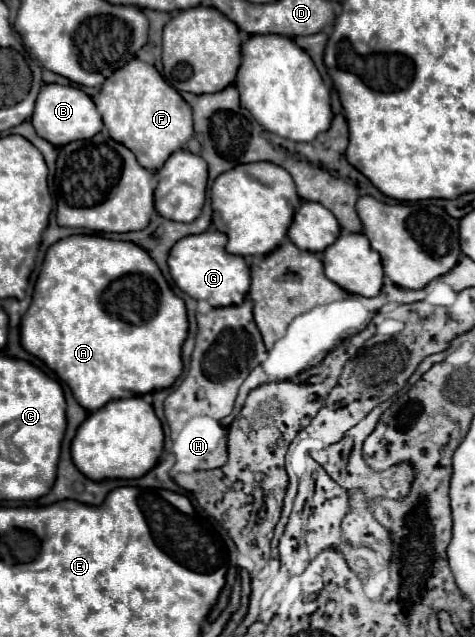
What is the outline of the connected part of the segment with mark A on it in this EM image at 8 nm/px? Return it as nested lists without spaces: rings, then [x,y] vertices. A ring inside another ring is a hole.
[[[68,236],[64,240],[58,240],[56,244],[52,244],[44,256],[36,286],[34,286],[34,294],[32,294],[32,302],[28,312],[22,316],[20,322],[20,344],[26,352],[30,352],[32,356],[36,356],[38,360],[42,360],[50,370],[56,372],[56,376],[60,380],[64,380],[74,398],[78,400],[78,404],[82,408],[86,408],[88,412],[94,412],[98,408],[102,408],[106,402],[110,400],[118,400],[118,398],[130,398],[130,396],[142,396],[148,392],[156,392],[162,388],[168,388],[174,384],[174,380],[180,376],[182,372],[182,344],[188,336],[188,316],[186,316],[186,306],[184,300],[178,298],[168,282],[164,280],[160,268],[156,266],[156,262],[146,254],[146,250],[142,250],[140,246],[136,246],[134,242],[122,242],[122,240],[106,240],[102,236]]]

